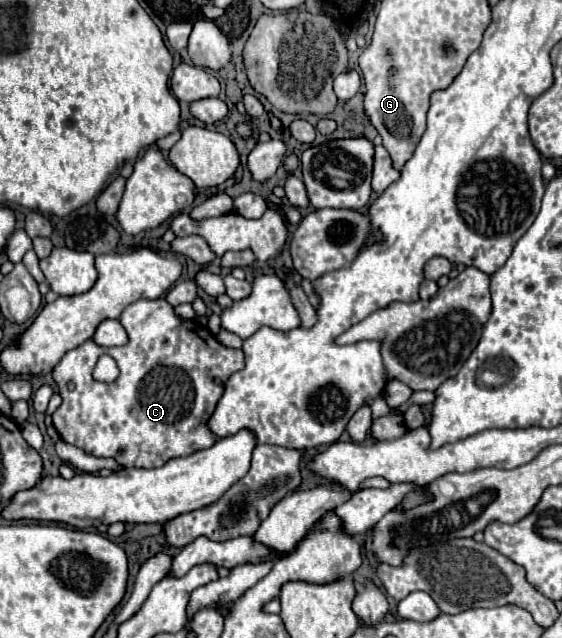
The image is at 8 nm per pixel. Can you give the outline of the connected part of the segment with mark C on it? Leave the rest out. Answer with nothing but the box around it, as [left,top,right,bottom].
[53,298,245,468]

